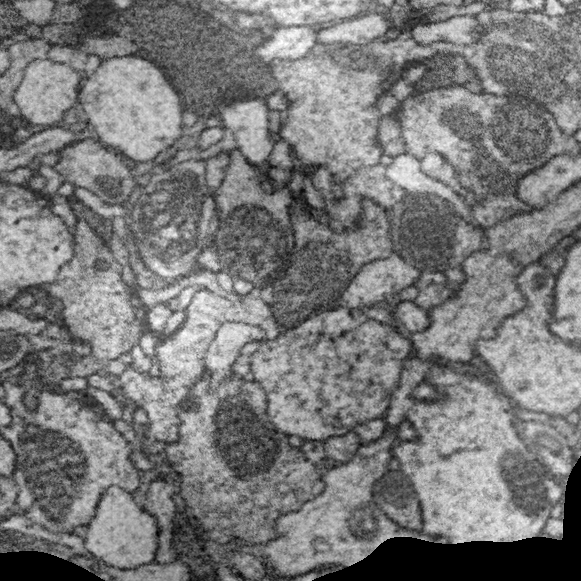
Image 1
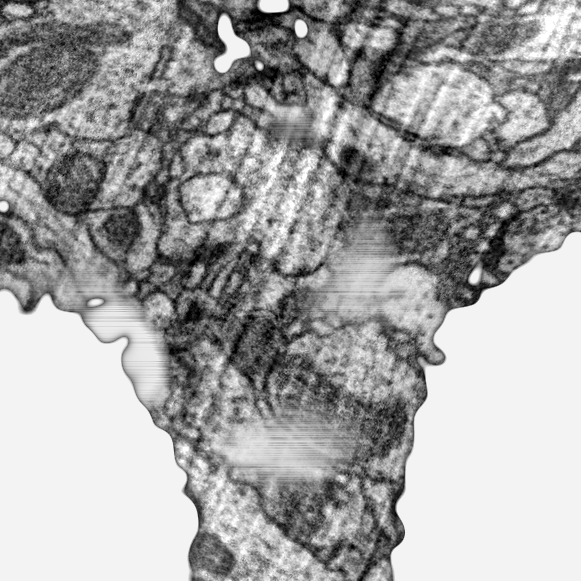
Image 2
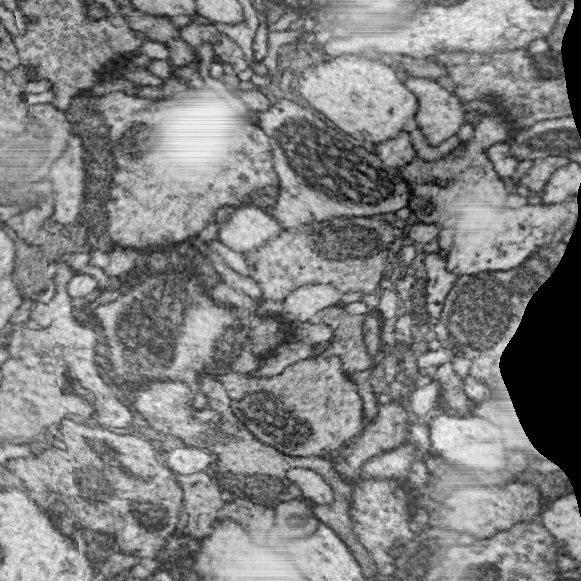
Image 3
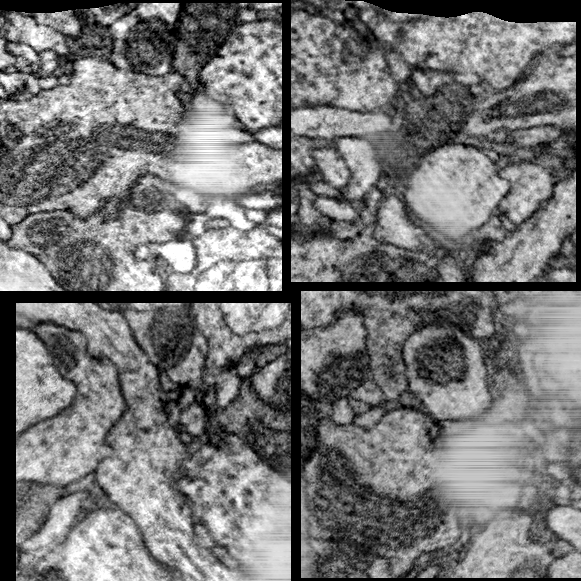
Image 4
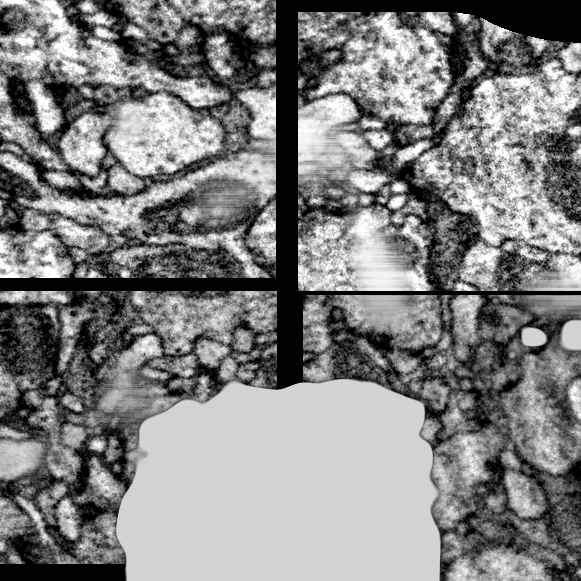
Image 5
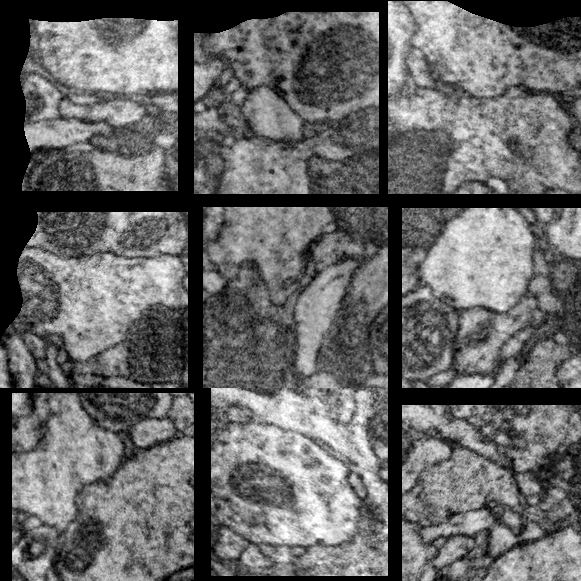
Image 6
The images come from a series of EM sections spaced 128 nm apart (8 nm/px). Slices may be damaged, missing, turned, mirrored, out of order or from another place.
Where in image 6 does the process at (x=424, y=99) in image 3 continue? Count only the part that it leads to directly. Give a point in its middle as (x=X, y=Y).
(x=577, y=228)

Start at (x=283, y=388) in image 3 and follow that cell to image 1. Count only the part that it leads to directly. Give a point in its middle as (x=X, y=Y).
(x=181, y=361)

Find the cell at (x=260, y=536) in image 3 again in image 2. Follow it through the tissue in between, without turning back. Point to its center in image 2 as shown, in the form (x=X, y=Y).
(x=298, y=501)

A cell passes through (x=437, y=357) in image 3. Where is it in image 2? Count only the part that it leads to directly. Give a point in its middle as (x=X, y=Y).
(x=413, y=308)

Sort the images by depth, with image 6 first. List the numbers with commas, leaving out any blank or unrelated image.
6, 1, 4, 2, 5, 3

